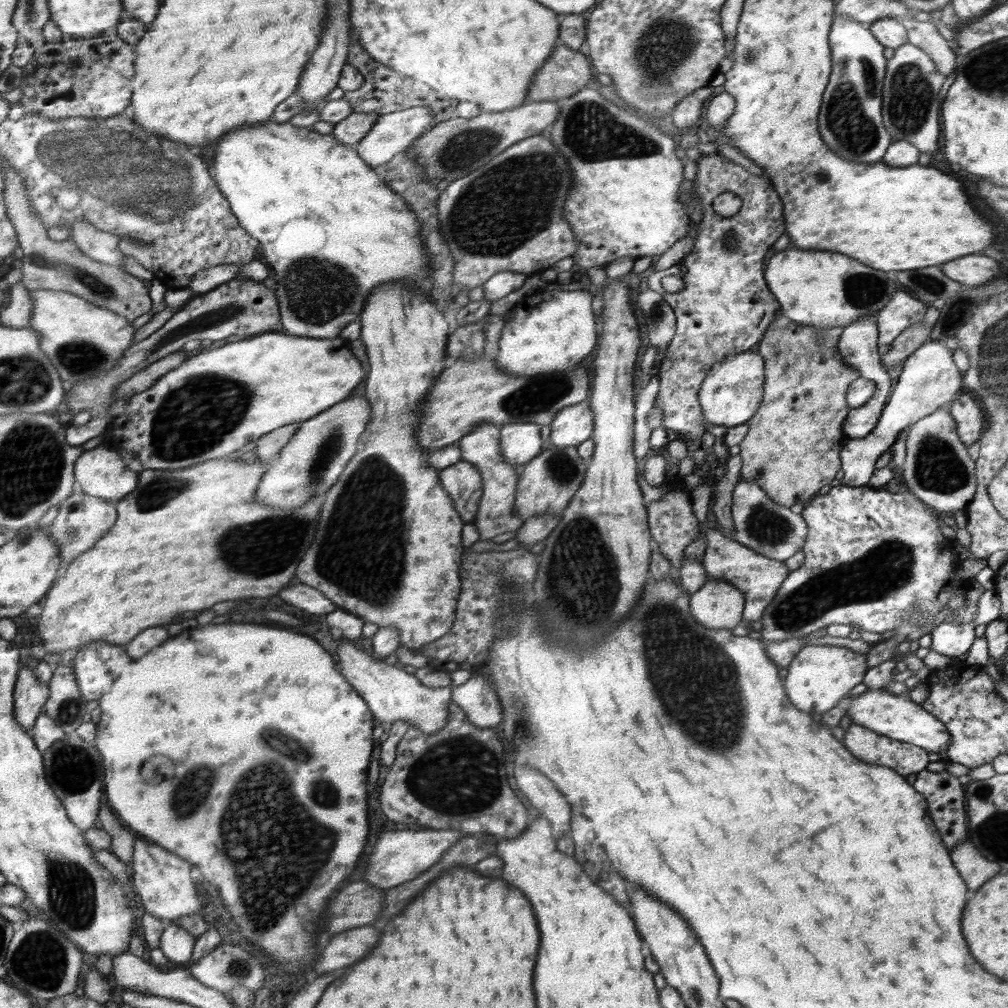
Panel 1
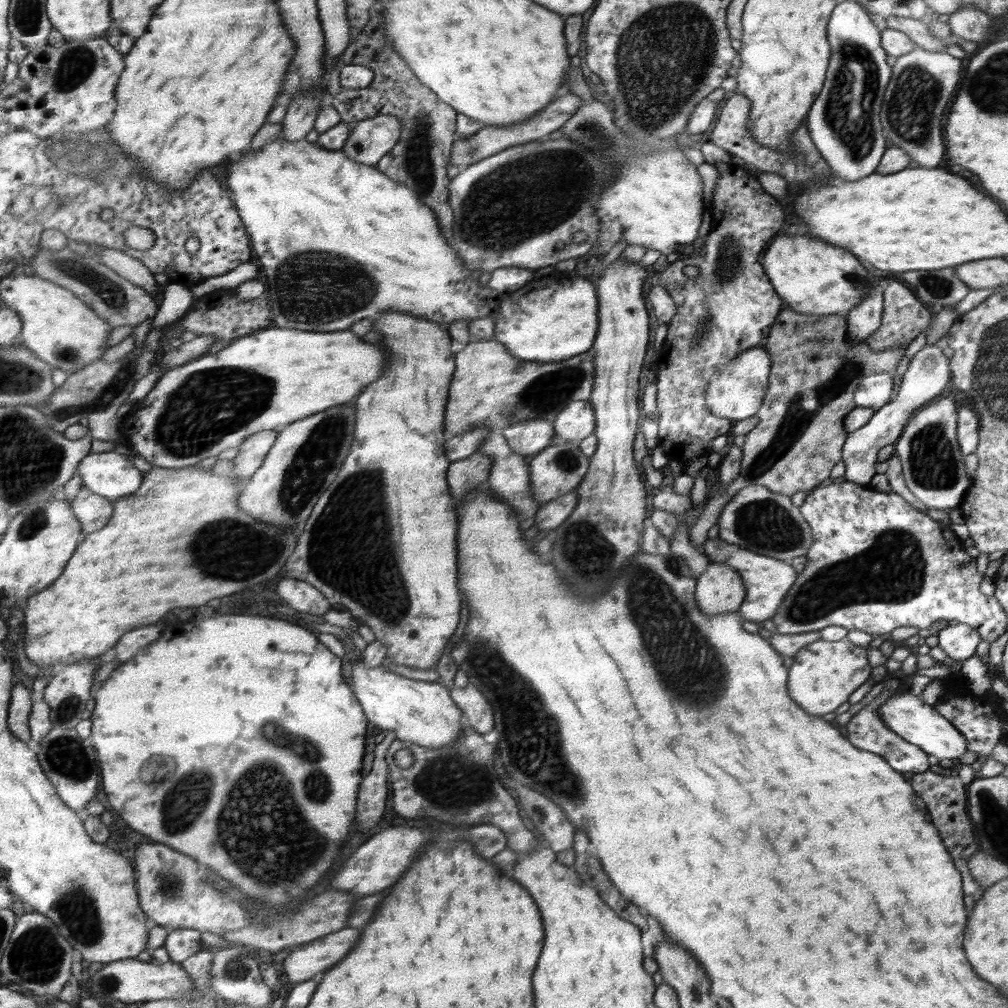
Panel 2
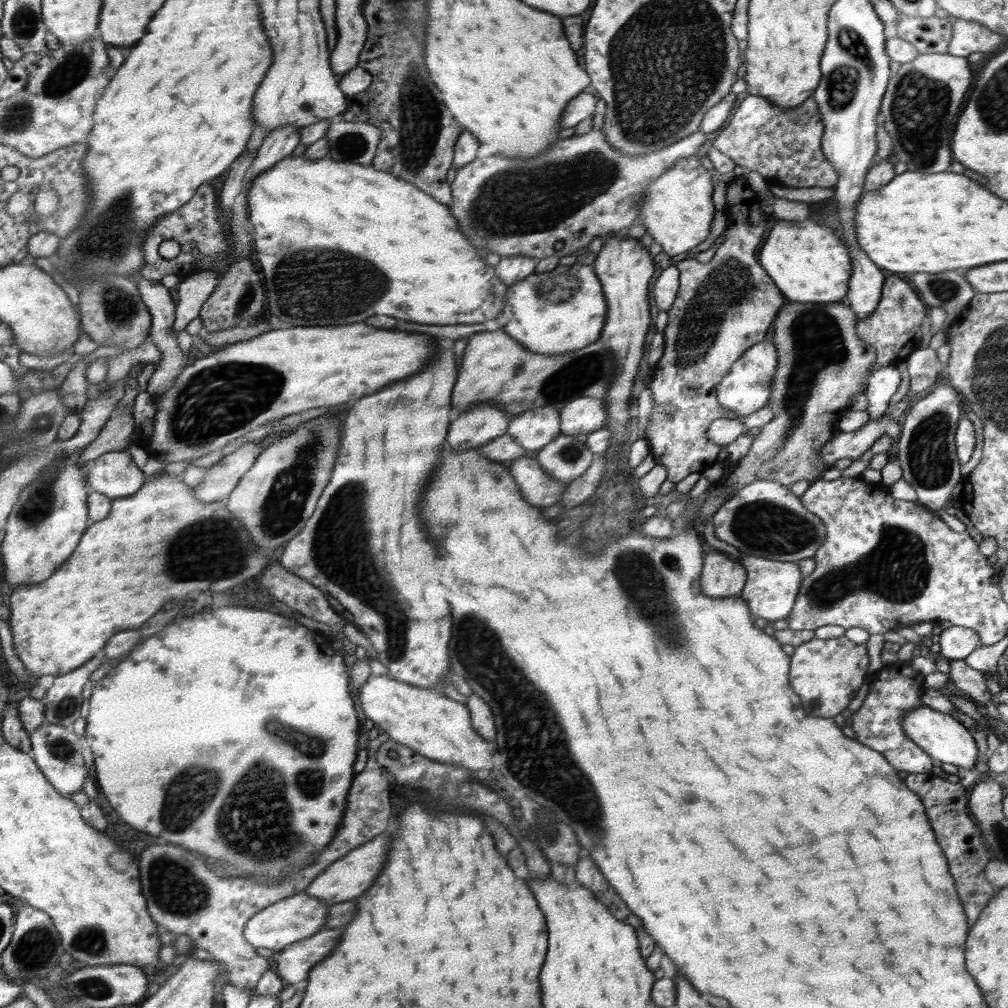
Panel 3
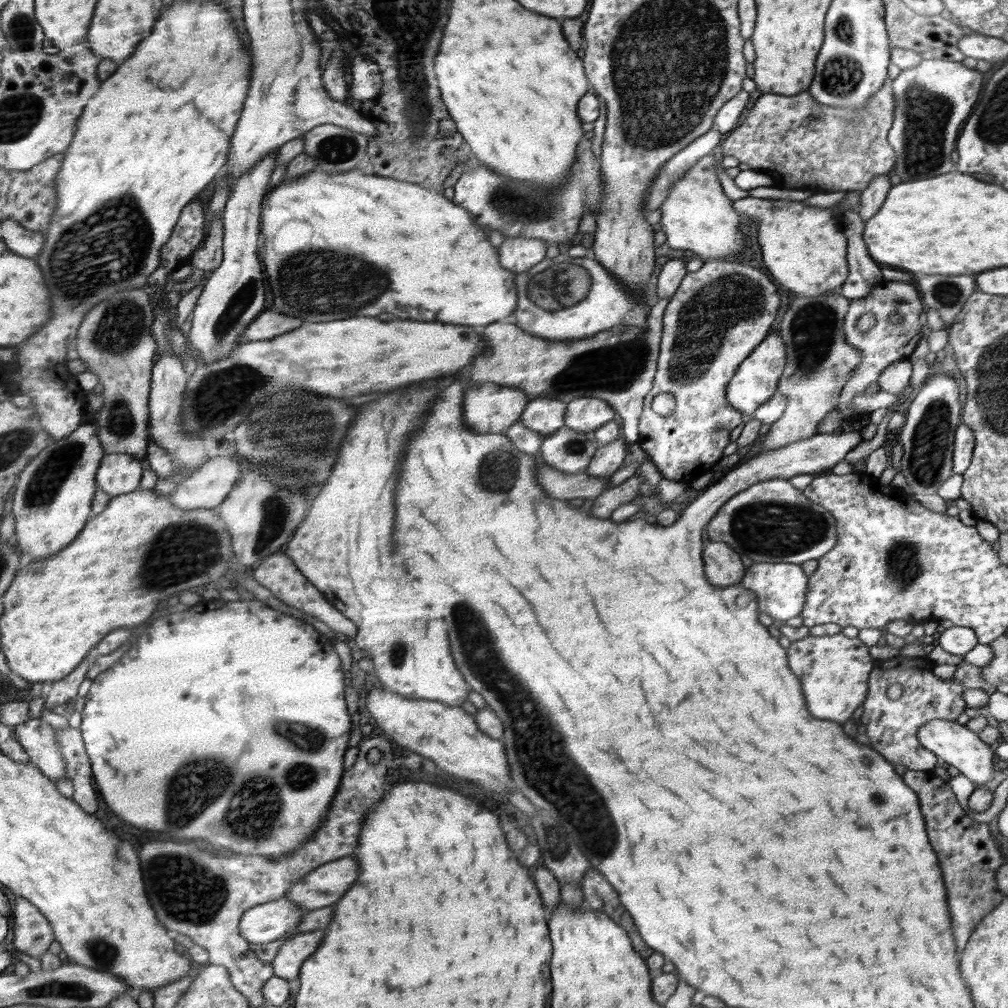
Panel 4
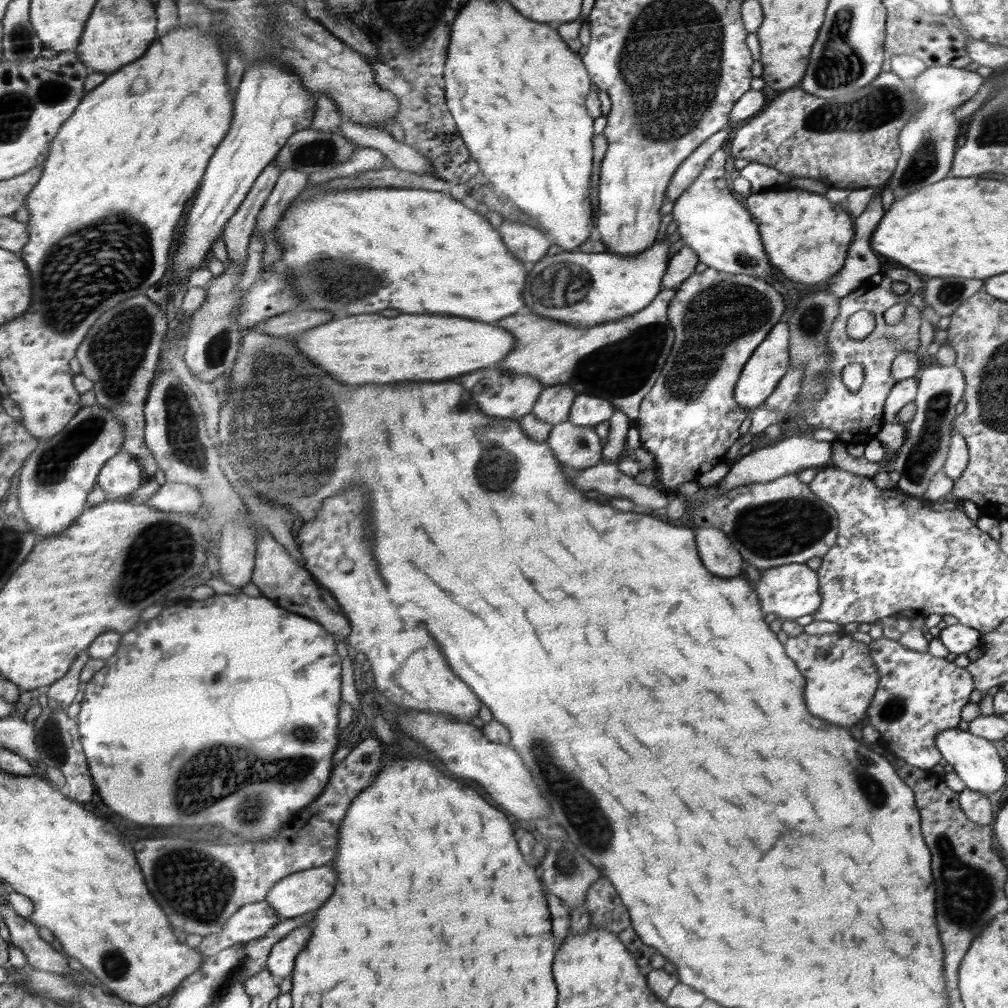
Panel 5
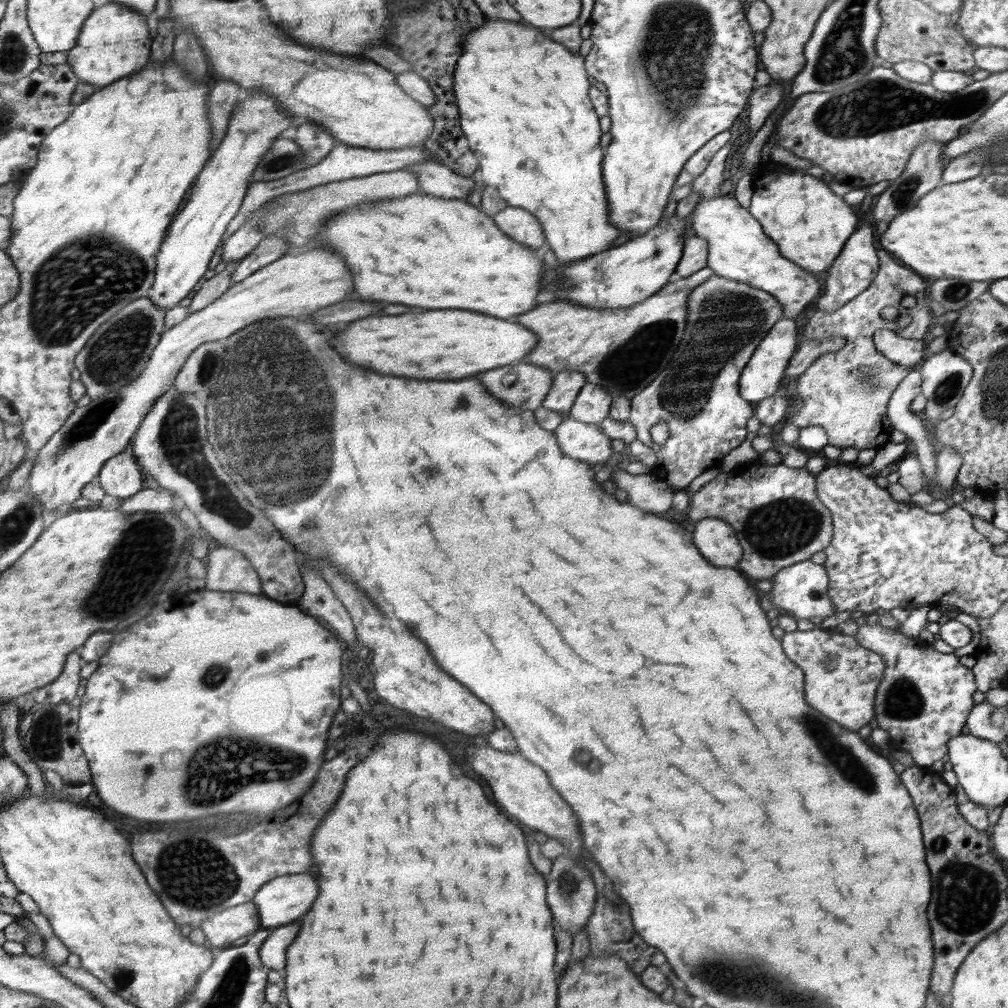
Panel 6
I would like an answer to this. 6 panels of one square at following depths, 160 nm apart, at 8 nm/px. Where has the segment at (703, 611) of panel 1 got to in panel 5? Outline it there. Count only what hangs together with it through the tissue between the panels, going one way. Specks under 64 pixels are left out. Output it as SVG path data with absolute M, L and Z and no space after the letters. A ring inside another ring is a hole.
M699 528L695 541L702 564L715 576L736 577L744 571L744 560L740 552L719 528Z

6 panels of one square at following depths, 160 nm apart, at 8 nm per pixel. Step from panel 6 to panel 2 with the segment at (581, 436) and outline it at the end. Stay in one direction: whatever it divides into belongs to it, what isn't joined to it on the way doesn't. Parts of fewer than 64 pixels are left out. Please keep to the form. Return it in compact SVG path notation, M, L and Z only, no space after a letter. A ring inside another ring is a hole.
M579 439L566 442L555 441L532 459L529 463L530 485L532 485L532 498L536 502L544 505L577 489L589 467L589 458L580 451L580 444Z

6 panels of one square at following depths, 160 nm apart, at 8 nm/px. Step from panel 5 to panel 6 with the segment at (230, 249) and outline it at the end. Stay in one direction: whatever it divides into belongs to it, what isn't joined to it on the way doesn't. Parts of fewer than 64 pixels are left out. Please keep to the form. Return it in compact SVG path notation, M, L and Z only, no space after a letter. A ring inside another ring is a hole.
M239 261L229 262L220 273L213 273L197 289L188 305L188 312L198 312L220 298L231 287L231 276Z

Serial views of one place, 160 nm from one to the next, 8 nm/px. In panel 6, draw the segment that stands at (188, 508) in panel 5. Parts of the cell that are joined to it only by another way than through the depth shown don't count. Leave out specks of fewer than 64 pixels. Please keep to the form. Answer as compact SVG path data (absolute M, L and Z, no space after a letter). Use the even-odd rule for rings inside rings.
M148 487L134 496L125 498L118 510L122 512L172 511L175 496L175 492L167 488L152 489Z

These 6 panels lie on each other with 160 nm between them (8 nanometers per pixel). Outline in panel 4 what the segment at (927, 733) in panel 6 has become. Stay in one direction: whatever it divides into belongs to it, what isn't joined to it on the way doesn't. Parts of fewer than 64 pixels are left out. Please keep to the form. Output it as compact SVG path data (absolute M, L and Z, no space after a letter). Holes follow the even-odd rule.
M902 655L878 660L873 666L868 679L868 696L862 703L864 711L857 722L866 726L866 736L871 747L896 766L916 771L934 769L939 758L924 748L918 740L919 728L929 720L956 721L967 708L962 698L965 686L958 684L955 678L938 679L932 673L935 664L927 659L904 658ZM900 684L902 696L890 700L887 696L888 686Z

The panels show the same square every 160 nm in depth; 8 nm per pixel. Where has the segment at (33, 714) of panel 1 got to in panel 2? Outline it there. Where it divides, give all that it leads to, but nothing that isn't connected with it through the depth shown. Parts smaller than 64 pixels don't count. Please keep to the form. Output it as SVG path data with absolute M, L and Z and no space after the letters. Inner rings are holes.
M22 683L16 684L16 696L12 696L12 716L8 716L8 728L20 736L20 740L31 743L30 718L34 706L30 689Z

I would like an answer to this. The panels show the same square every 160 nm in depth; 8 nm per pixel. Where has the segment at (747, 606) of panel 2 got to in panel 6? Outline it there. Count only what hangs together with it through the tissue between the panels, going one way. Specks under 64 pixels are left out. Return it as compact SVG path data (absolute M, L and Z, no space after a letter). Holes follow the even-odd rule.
M810 559L803 560L779 570L772 578L773 586L764 594L760 604L764 610L779 609L781 613L790 614L797 620L809 619L811 616L832 616L835 608L827 595L829 578L822 564L814 564Z

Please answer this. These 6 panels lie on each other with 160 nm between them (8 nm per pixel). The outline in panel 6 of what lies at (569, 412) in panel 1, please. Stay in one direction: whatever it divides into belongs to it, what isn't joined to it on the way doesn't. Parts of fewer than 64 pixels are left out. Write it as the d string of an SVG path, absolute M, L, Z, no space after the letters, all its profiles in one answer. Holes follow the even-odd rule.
M586 383L578 393L568 416L586 424L598 425L608 416L613 397L599 384Z

